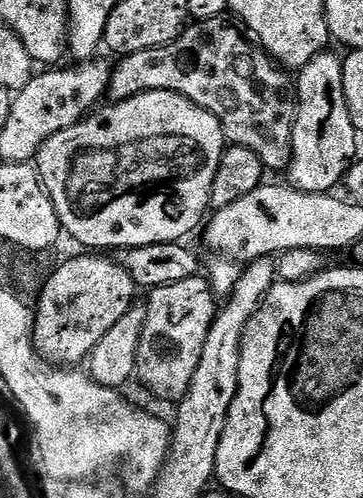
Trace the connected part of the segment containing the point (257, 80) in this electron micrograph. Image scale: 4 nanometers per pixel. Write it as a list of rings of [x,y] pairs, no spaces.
[[[230,16],[195,21],[188,24],[177,40],[149,51],[120,56],[114,62],[109,90],[112,102],[124,101],[138,93],[149,91],[173,91],[177,95],[188,97],[190,101],[197,103],[197,107],[209,111],[221,123],[224,138],[231,145],[249,147],[249,151],[253,151],[261,159],[264,170],[283,171],[291,162],[291,136],[297,108],[297,89],[293,84],[292,74],[272,61],[269,54],[262,47],[257,47],[254,40],[248,39],[244,30]]]

